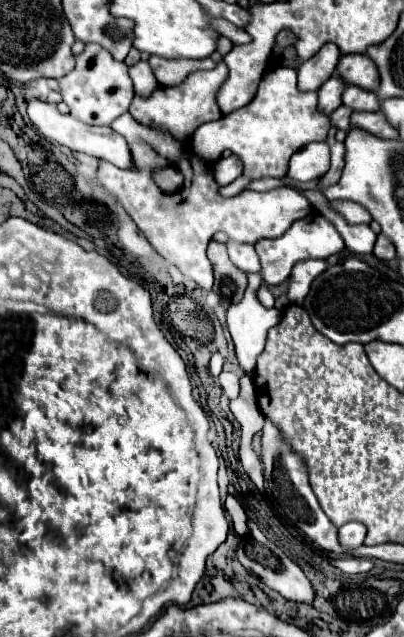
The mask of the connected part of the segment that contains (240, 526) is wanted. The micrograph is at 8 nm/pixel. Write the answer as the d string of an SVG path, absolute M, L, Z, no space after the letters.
M228 495L226 497L226 511L230 513L230 517L232 517L232 525L234 525L234 533L238 535L238 537L244 537L244 535L248 535L248 517L246 517L246 513L244 513L244 509L242 509L242 505L232 497L232 495Z

